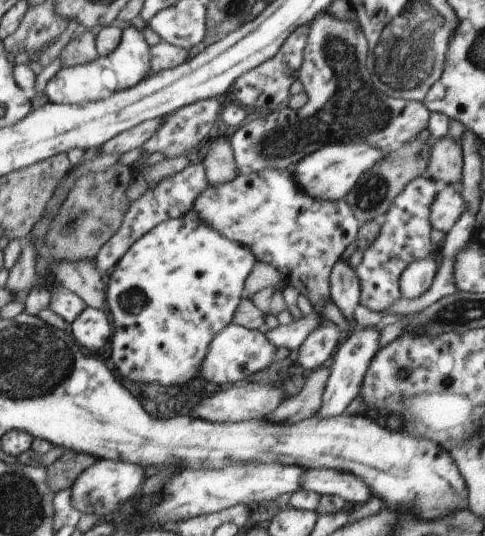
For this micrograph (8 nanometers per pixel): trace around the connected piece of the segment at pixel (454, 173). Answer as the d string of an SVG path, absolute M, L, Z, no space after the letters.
M453 138L432 140L430 159L426 173L433 181L443 181L446 185L459 186L463 179L463 151Z

